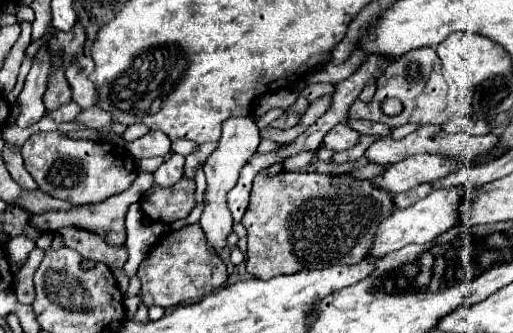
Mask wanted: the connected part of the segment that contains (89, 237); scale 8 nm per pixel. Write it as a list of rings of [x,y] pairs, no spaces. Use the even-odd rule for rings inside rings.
[[[73,226],[61,228],[61,234],[65,238],[65,246],[77,250],[83,258],[107,264],[119,282],[119,290],[125,294],[129,278],[121,268],[127,262],[127,246],[113,250],[113,246],[105,246],[105,238],[97,238],[97,234],[89,234],[89,230],[73,230]]]

